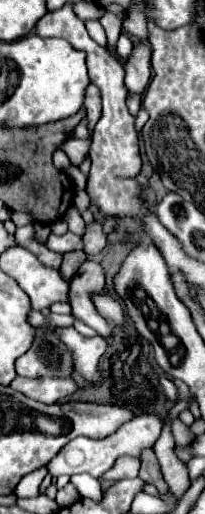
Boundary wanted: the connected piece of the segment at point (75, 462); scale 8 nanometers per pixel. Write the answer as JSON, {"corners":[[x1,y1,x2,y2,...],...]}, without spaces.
{"corners":[[137,415,135,419,127,421,125,425,121,425,115,433,111,433,109,437,103,437,103,439,91,439,91,437,77,437,73,441,69,441,51,461,49,461,49,473,53,477,59,477,59,475,75,475,75,473,89,473,93,475,95,479,99,479,103,473,107,473,115,461,123,455,129,455,129,457,139,457,141,451,145,447,153,447,155,441,159,439,161,431,165,427,165,421,159,417,159,415]]}

